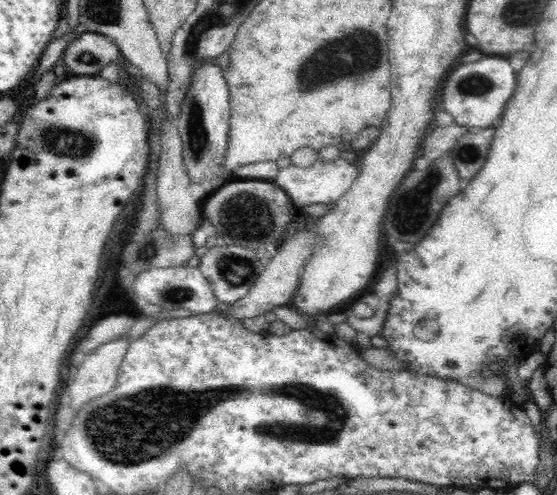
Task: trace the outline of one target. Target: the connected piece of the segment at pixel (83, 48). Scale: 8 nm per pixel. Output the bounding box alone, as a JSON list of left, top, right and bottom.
[61,31,122,76]

